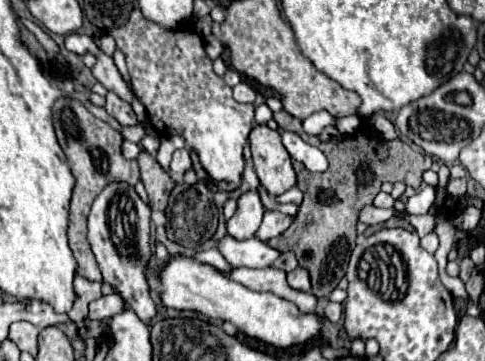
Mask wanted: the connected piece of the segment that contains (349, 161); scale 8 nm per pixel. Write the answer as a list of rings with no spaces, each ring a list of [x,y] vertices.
[[[285,110],[273,114],[279,122],[279,128],[291,130],[299,134],[305,142],[317,146],[329,158],[329,168],[321,174],[313,174],[303,166],[295,166],[297,172],[297,188],[303,192],[303,204],[295,222],[277,238],[267,244],[275,250],[291,250],[295,252],[299,266],[307,268],[313,280],[313,294],[317,298],[325,298],[343,278],[343,262],[347,266],[351,250],[355,248],[355,224],[361,208],[371,204],[379,194],[383,182],[405,182],[411,188],[419,188],[423,170],[431,168],[431,156],[415,152],[403,140],[383,140],[379,138],[367,122],[351,136],[343,136],[339,142],[321,142],[317,136],[309,136],[301,130],[301,124],[295,124],[295,118]]]

